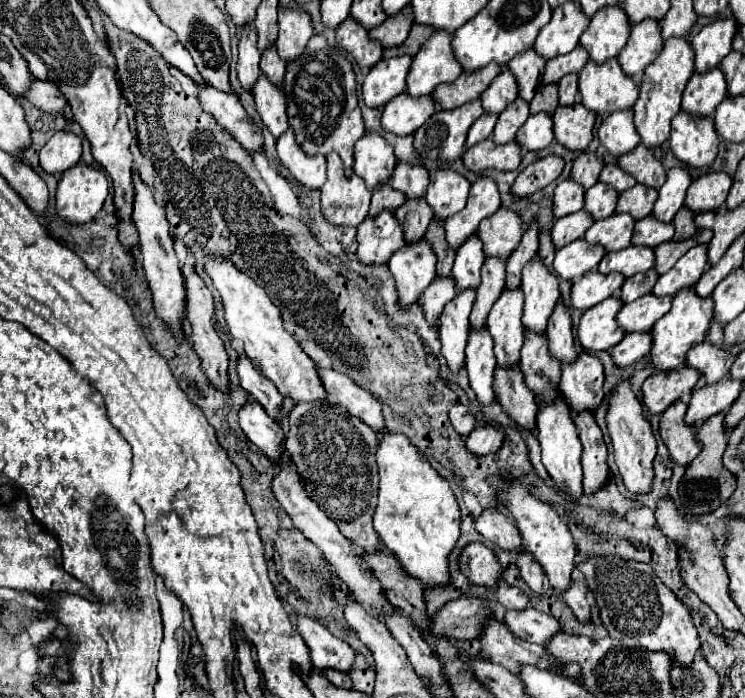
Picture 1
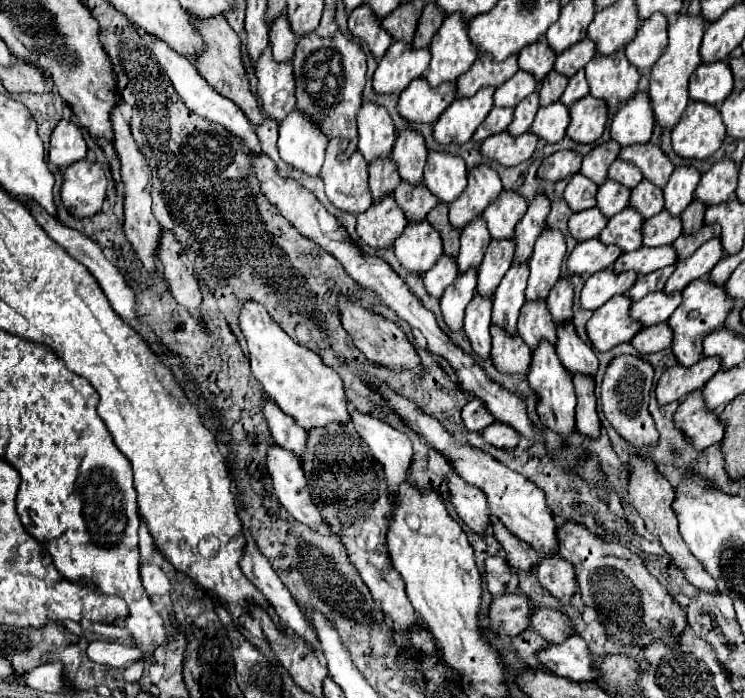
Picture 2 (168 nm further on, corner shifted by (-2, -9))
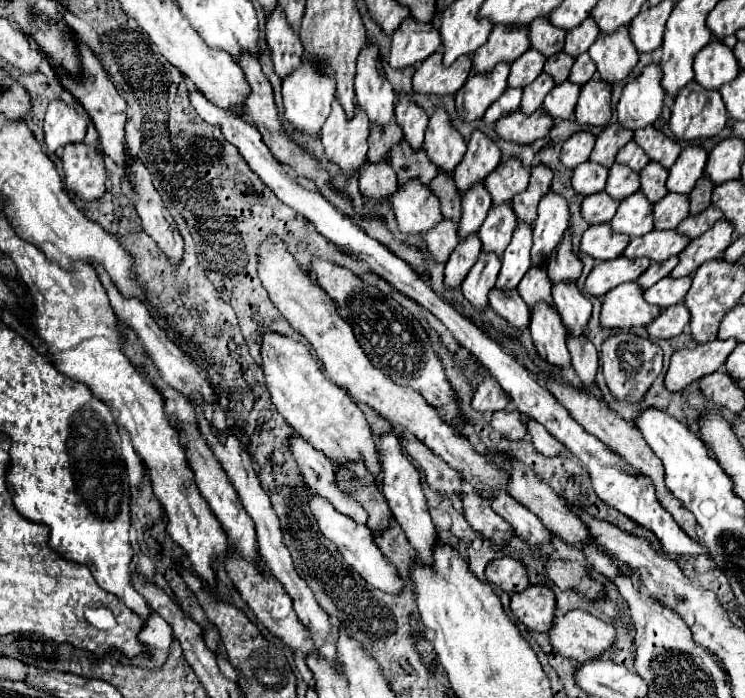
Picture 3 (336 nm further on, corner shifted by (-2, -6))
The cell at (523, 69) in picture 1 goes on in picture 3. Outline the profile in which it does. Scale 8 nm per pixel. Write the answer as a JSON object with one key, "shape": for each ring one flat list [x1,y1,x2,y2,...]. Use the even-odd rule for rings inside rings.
{"shape":[[540,17,538,21,530,23,530,41,532,47,538,49,544,57,552,57,554,53,562,51,566,31,550,25,548,17]]}

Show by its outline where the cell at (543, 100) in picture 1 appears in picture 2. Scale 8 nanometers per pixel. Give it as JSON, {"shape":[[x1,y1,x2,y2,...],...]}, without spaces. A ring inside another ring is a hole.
{"shape":[[552,70,552,72,546,76,546,80,542,82,540,90,538,90,538,94,540,94,540,108,542,108,542,106,546,108,546,106,558,102,560,96,562,96,562,92,566,90,566,84,568,84,568,78,566,78,566,76,560,76,560,74,556,74,556,72]]}

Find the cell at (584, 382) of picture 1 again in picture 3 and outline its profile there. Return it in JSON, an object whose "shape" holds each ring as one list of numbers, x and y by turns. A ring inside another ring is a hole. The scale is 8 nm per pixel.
{"shape":[[562,281,562,285,554,285,554,287,552,287,552,299,554,299,556,309,558,309,560,315,562,315,562,321,564,321,564,325,566,325,568,333,572,333,572,335,582,335,584,329,586,329,586,323,588,323,588,319,590,319,590,313,592,313,592,303,590,303,590,299,578,289,576,281]]}

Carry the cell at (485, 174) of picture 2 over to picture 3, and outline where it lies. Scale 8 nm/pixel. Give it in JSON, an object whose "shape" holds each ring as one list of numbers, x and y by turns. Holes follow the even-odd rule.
{"shape":[[478,129,472,131,468,139,468,149,462,161,458,163,458,169,454,171,454,181,460,193,468,191,478,181,484,181,490,175,490,171,496,169,500,159,502,159,502,153,498,145,482,131]]}

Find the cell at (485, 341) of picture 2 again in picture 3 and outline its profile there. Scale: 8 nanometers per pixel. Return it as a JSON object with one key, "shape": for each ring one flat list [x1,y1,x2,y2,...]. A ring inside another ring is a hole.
{"shape":[[480,253,474,269,466,275,466,281,462,283,464,297,476,307,484,309,488,305,488,291,496,285,496,277,500,271,500,257,496,253]]}

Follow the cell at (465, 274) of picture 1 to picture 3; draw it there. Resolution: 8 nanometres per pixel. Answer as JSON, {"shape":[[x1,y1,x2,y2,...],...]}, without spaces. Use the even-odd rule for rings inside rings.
{"shape":[[482,181,474,185,474,189,468,189,462,195,462,219,458,227,458,235,462,239,470,233,476,233,482,227,482,221,486,219,490,205,492,205,490,193,486,193,486,187]]}

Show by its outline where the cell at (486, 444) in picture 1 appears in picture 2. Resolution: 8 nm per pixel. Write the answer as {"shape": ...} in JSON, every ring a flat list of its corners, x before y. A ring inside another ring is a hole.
{"shape":[[494,422,482,430,482,438,486,444,500,448,500,450,510,450,518,444,518,432,504,424,504,422]]}

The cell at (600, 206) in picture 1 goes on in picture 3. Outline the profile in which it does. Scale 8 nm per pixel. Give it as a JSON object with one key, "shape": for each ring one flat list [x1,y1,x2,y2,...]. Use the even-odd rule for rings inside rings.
{"shape":[[614,163,610,167,610,175,608,175,608,183,606,183,606,193,612,199,626,199,630,197,634,191,640,189,640,175,634,173,630,167,626,165,618,165]]}

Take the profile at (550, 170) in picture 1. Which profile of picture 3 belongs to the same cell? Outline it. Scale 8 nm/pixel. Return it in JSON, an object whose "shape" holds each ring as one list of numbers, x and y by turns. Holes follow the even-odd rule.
{"shape":[[588,131,574,133,570,139,564,141,562,153,560,153,560,161,566,167,576,169,580,163,588,161,588,157,592,153,592,147,594,147,594,141,596,141,596,137,592,133,588,133]]}

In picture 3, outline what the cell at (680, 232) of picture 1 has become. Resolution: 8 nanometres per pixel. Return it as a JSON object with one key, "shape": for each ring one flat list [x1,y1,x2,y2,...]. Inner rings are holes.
{"shape":[[700,177,700,181,694,185,690,193,690,213,698,215,698,211,704,211,706,205,710,205,710,195,712,195,714,183,710,183,708,177]]}

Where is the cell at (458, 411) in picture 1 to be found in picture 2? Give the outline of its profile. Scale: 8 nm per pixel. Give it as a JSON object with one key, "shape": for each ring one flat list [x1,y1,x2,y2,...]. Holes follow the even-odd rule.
{"shape":[[472,400,462,408,462,422,464,422,466,430,480,432,494,422,494,416,482,406,480,400]]}

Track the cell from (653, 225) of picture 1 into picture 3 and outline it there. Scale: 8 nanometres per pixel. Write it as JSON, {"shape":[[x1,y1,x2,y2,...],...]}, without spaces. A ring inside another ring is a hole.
{"shape":[[668,193,654,205,654,227,676,229,678,223,684,221,688,215,688,195]]}

